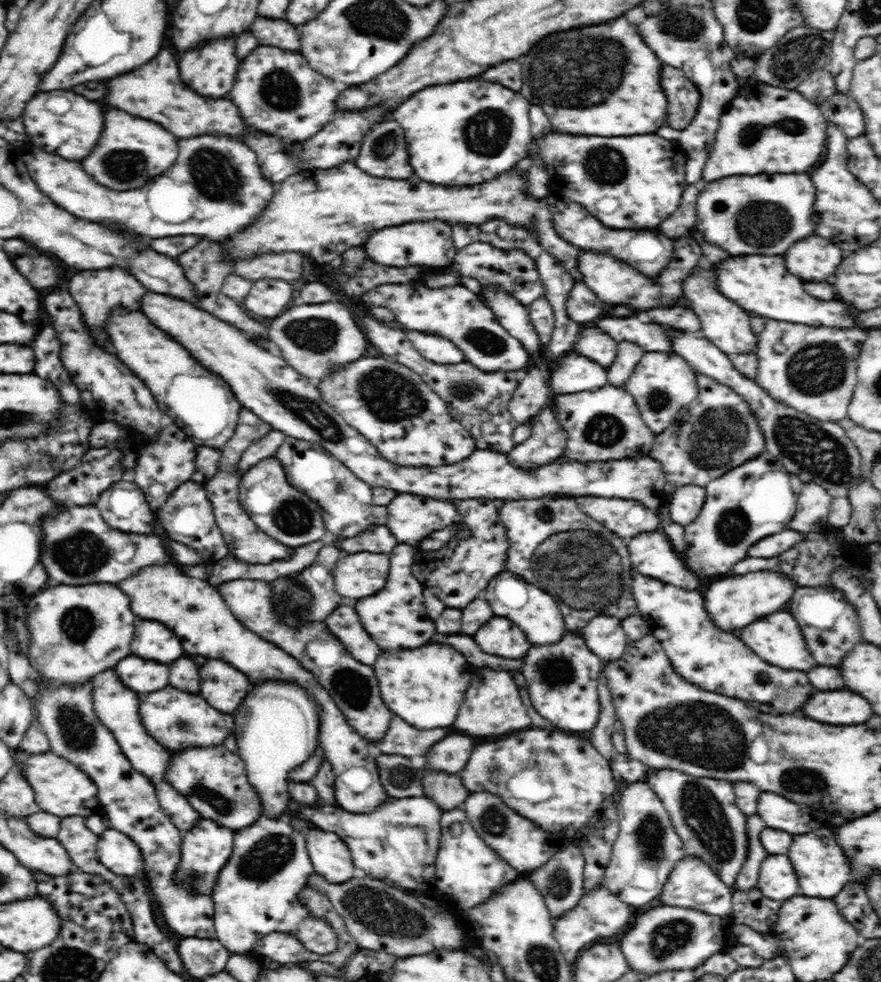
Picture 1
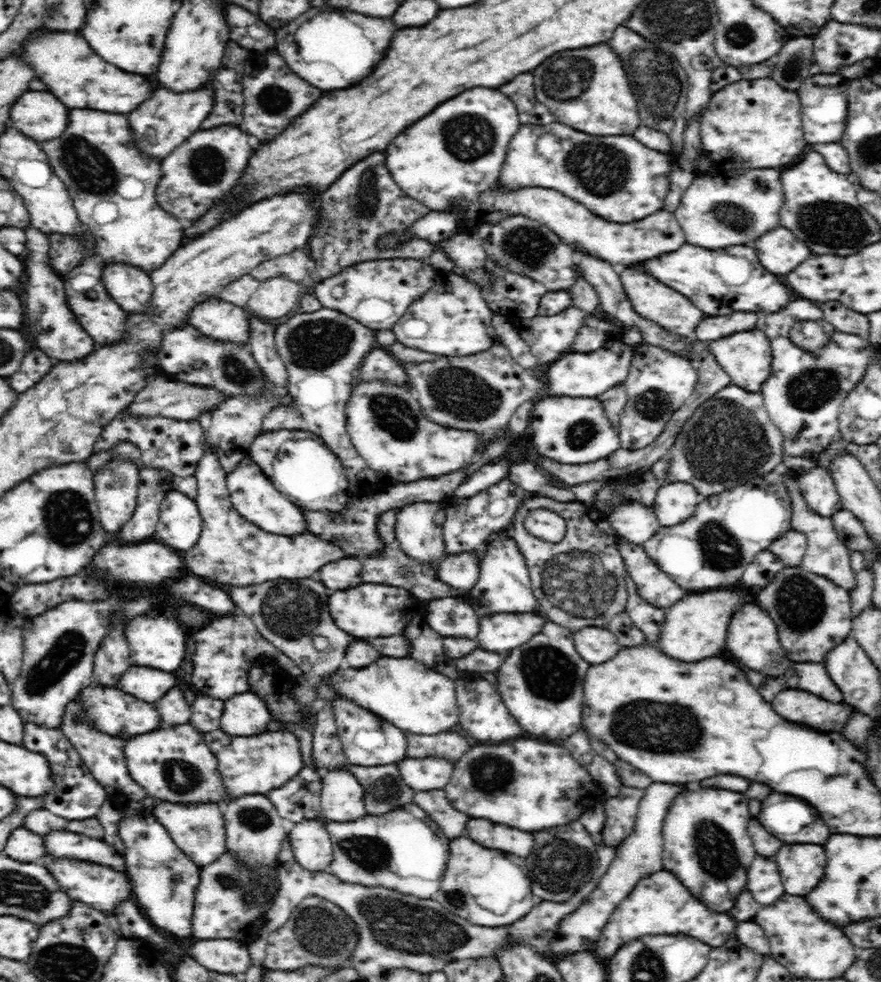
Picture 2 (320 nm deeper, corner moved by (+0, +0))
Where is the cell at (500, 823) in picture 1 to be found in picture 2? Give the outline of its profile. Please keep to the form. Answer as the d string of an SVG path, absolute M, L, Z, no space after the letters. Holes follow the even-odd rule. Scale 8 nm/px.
M468 820L466 828L468 836L484 848L498 848L502 852L510 852L516 856L526 856L534 848L534 838L528 832L520 832L516 828L508 828L504 824L494 824L490 820Z

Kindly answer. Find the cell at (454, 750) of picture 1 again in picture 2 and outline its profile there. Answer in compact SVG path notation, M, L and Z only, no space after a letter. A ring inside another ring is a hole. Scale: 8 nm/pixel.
M424 758L424 760L404 760L400 764L400 774L404 776L404 782L410 784L412 790L432 790L432 788L444 788L448 784L454 764L444 758Z

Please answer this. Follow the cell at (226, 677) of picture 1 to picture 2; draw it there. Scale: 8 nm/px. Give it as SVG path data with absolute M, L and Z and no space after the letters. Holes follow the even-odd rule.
M248 691L225 702L219 728L226 734L250 737L270 732L272 713L255 692Z

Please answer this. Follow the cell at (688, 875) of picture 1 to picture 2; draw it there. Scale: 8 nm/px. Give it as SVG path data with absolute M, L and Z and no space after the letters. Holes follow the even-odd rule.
M662 869L636 883L634 890L620 902L618 908L610 915L606 926L602 928L600 936L596 938L591 952L594 952L599 957L600 963L608 965L617 950L630 941L635 941L643 936L676 935L678 933L696 937L696 939L704 941L704 944L708 944L712 948L720 947L726 940L729 940L730 936L734 935L736 925L737 922L732 920L732 916L728 915L728 913L712 911L702 900L692 896L688 888L684 887L684 884L680 883L676 876Z

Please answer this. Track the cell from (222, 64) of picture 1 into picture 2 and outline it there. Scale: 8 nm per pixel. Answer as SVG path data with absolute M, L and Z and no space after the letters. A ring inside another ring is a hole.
M160 88L156 90L156 96L152 96L148 104L144 104L144 108L136 108L136 112L128 114L132 116L132 128L136 128L136 136L132 136L132 144L139 148L140 155L151 156L152 159L162 162L168 153L201 129L200 124L210 114L212 106L214 106L212 88L186 92L186 94L172 94Z

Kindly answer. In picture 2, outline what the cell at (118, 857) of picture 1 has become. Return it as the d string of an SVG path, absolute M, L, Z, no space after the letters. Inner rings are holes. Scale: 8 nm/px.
M52 830L42 835L43 846L48 855L56 859L76 859L127 870L124 855L108 845L106 841L94 840L82 834L72 834L68 830Z

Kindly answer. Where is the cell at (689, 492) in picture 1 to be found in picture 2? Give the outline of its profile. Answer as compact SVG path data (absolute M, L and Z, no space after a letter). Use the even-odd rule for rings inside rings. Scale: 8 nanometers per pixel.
M666 482L658 488L651 506L661 526L674 526L691 517L704 496L688 482Z

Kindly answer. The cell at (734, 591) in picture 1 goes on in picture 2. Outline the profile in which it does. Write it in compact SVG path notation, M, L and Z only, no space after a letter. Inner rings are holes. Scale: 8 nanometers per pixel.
M730 590L706 591L706 594L686 594L682 600L666 609L664 622L660 626L660 634L654 641L656 647L660 647L666 655L684 662L696 662L718 655L724 648L726 640L728 620L732 612L736 612L740 602L744 602L742 592L730 592Z

